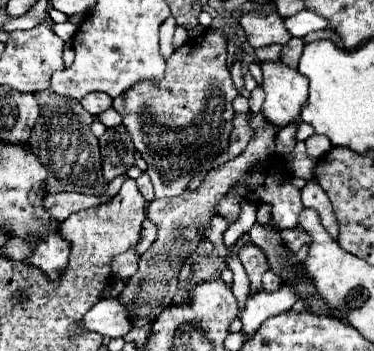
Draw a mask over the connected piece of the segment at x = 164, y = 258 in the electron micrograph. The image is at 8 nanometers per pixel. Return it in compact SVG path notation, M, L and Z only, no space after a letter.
M266 122L262 126L262 130L256 130L256 134L250 140L248 148L244 150L244 154L240 154L238 158L228 160L220 168L212 170L196 192L184 190L176 198L160 198L160 200L150 202L150 206L146 208L146 216L158 226L158 236L156 236L154 244L140 256L138 274L134 274L128 280L122 294L118 296L118 300L124 302L124 306L128 308L132 326L144 326L144 324L154 322L154 318L158 318L158 314L174 302L174 296L178 290L176 288L178 272L180 272L184 260L198 248L200 240L204 238L202 236L204 226L210 222L212 216L216 216L216 202L222 198L222 194L226 194L232 188L234 182L238 182L242 172L246 168L250 168L252 162L266 160L268 156L274 154L274 136L276 136L274 126L270 126L270 122Z

